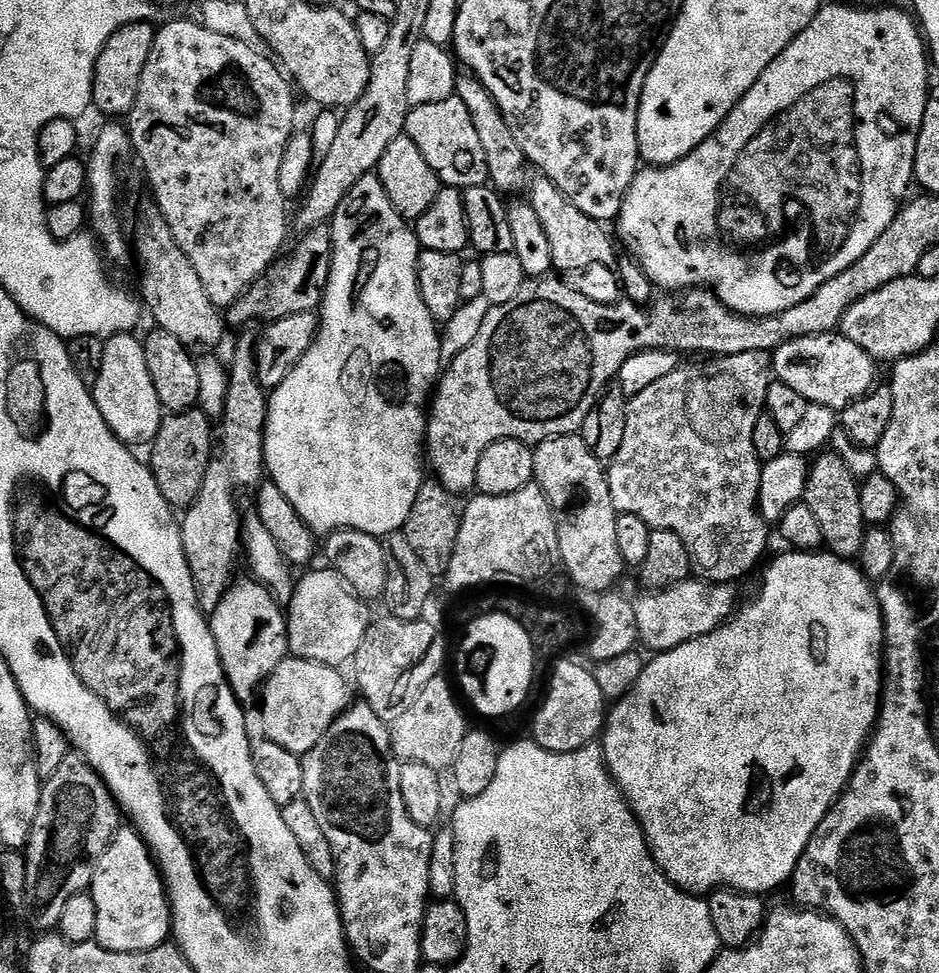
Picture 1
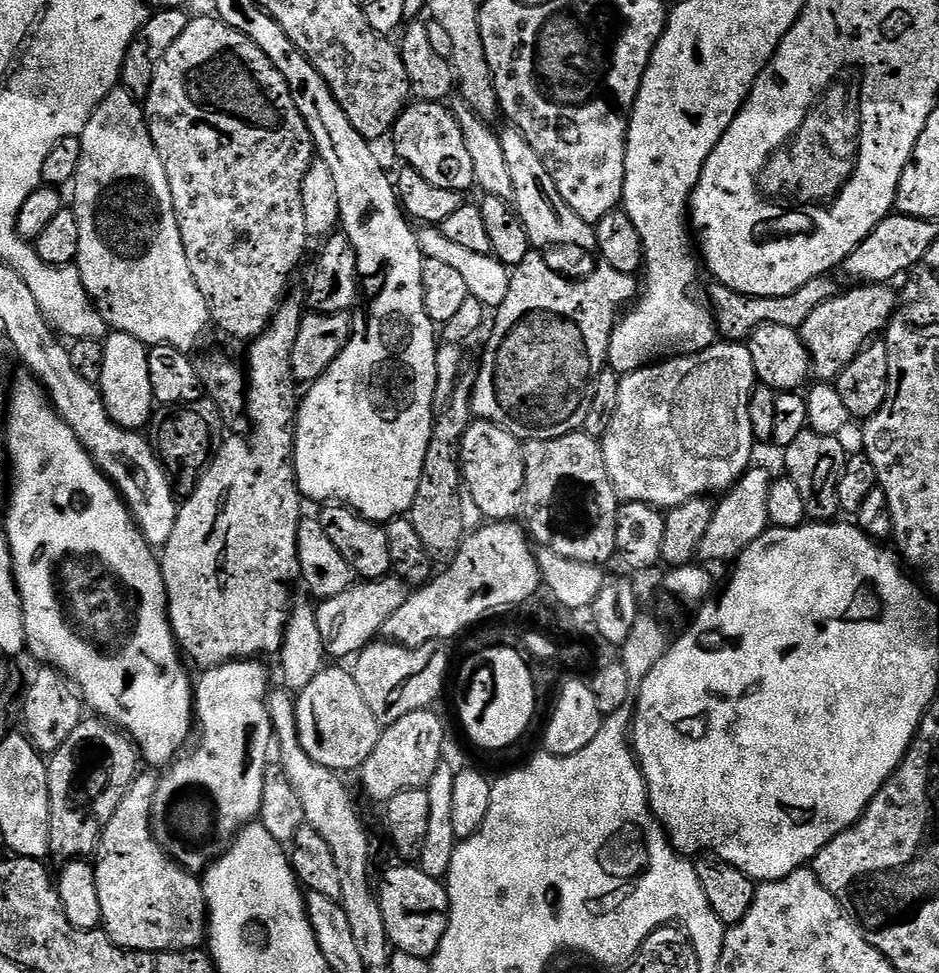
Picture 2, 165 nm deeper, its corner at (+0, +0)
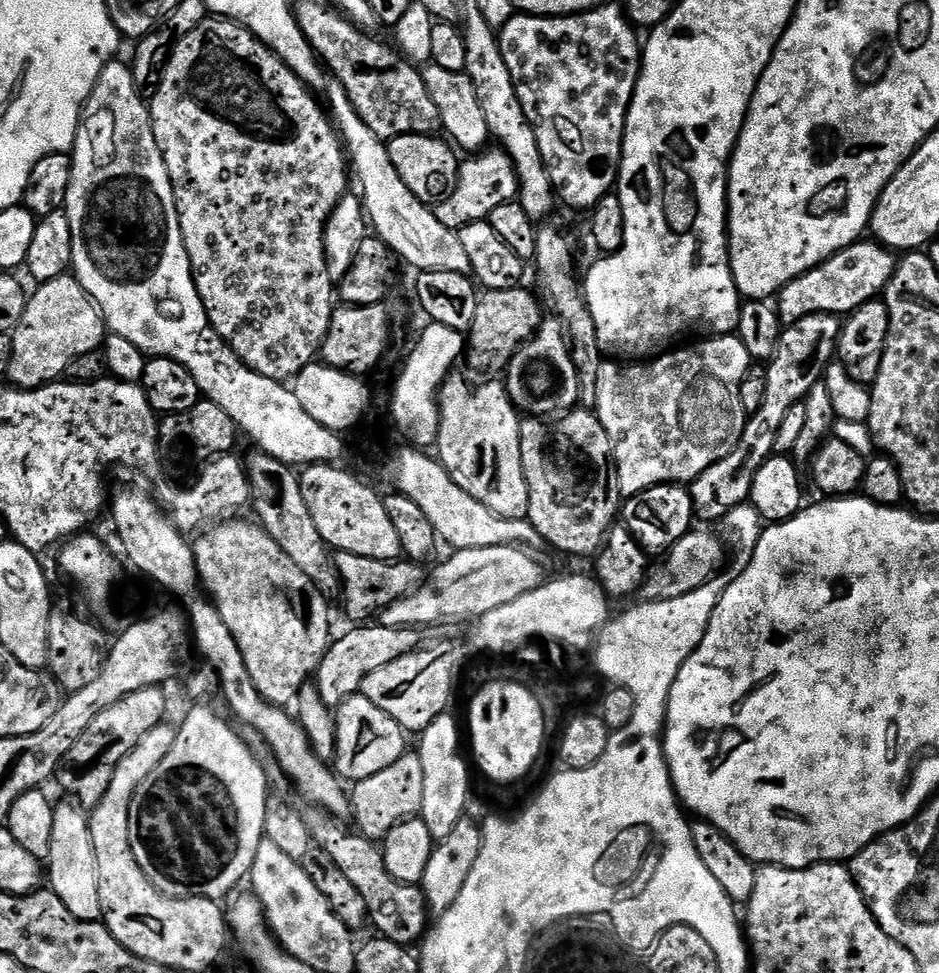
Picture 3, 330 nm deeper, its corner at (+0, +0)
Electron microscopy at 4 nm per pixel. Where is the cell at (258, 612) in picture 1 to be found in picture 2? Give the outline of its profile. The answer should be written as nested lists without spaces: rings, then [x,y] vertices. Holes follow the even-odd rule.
[[[256,658],[228,660],[199,673],[200,680],[198,676],[194,684],[194,720],[200,741],[159,773],[152,803],[152,836],[187,872],[203,873],[231,846],[244,826],[259,817],[262,782],[270,763],[268,747],[271,749],[274,744],[268,709],[268,668],[260,663],[264,662]]]

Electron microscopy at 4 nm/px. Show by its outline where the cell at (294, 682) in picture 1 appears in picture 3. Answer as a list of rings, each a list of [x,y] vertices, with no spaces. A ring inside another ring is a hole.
[[[363,694],[348,696],[335,709],[336,752],[334,771],[341,781],[355,782],[362,778],[370,778],[370,774],[378,774],[378,770],[386,770],[386,766],[404,756],[406,733],[404,727],[386,710],[378,710],[370,698]]]

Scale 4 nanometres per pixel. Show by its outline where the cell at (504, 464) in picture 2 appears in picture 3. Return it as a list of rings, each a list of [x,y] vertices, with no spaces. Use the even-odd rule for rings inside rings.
[[[455,374],[449,375],[440,386],[438,393],[440,405],[440,432],[434,445],[440,464],[450,474],[450,478],[470,498],[478,498],[482,506],[494,510],[502,518],[522,520],[527,517],[530,494],[526,486],[526,474],[522,470],[522,446],[520,445],[521,413],[512,405],[508,389],[503,383],[480,384],[475,388],[468,380]]]

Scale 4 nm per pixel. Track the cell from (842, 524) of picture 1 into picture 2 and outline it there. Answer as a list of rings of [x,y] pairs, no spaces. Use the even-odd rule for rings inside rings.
[[[806,430],[802,434],[798,434],[798,438],[794,438],[794,442],[790,442],[788,448],[783,449],[782,456],[784,456],[783,471],[792,479],[794,486],[798,486],[798,491],[802,493],[802,502],[806,506],[807,519],[812,522],[835,521],[840,512],[838,482],[842,482],[842,474],[846,470],[846,462],[849,457],[846,450],[842,448],[838,436],[827,436]]]

